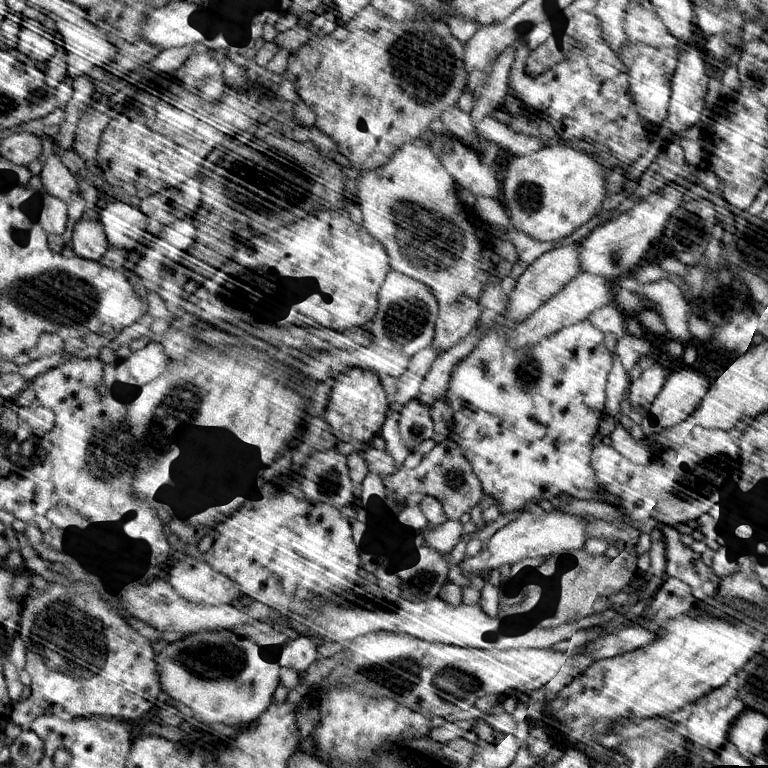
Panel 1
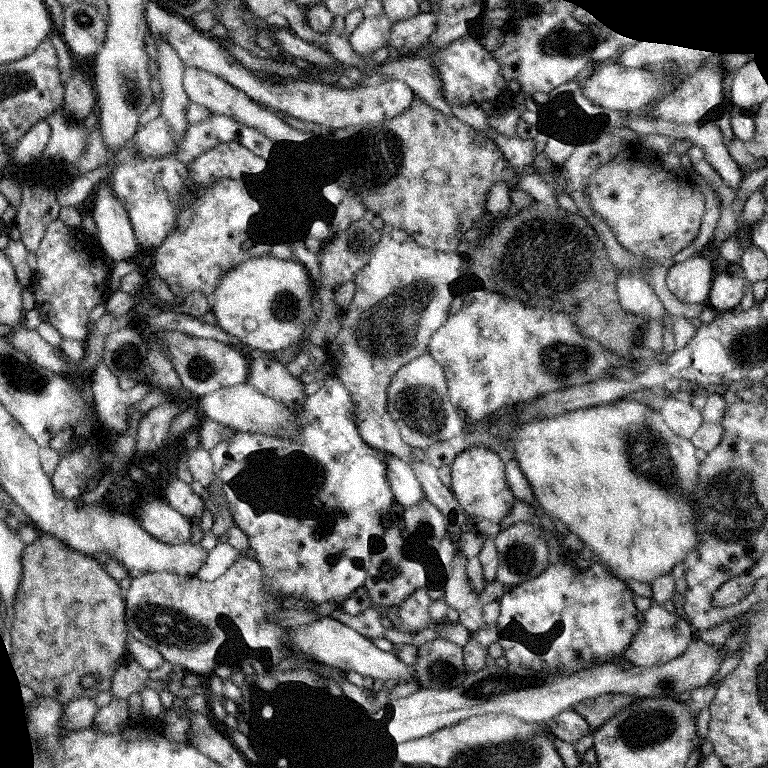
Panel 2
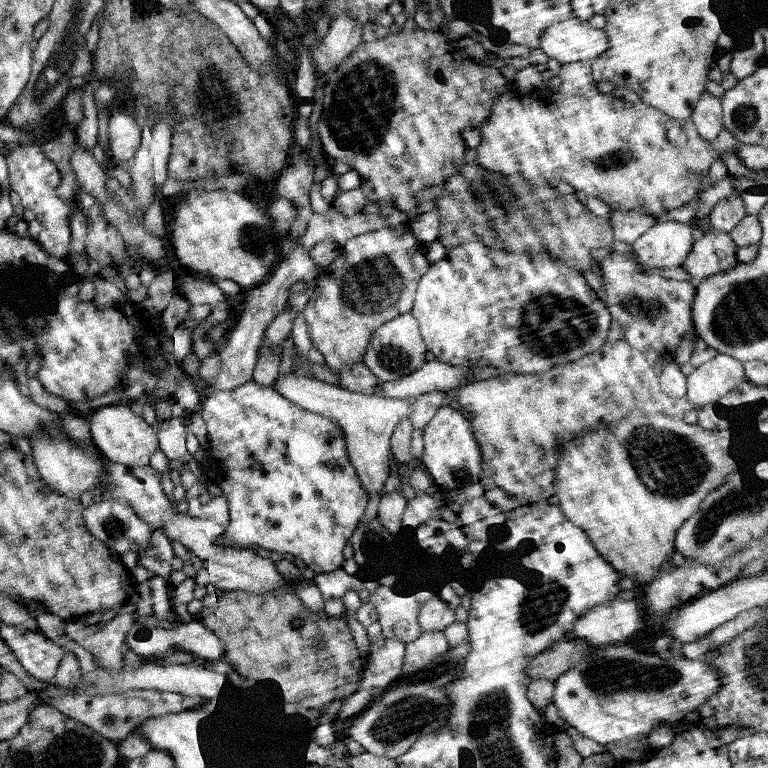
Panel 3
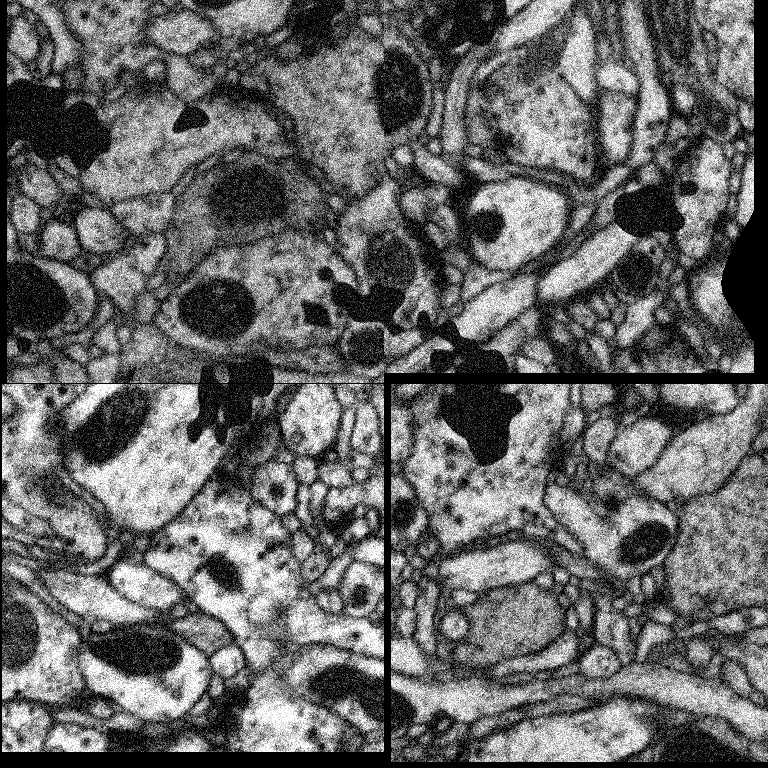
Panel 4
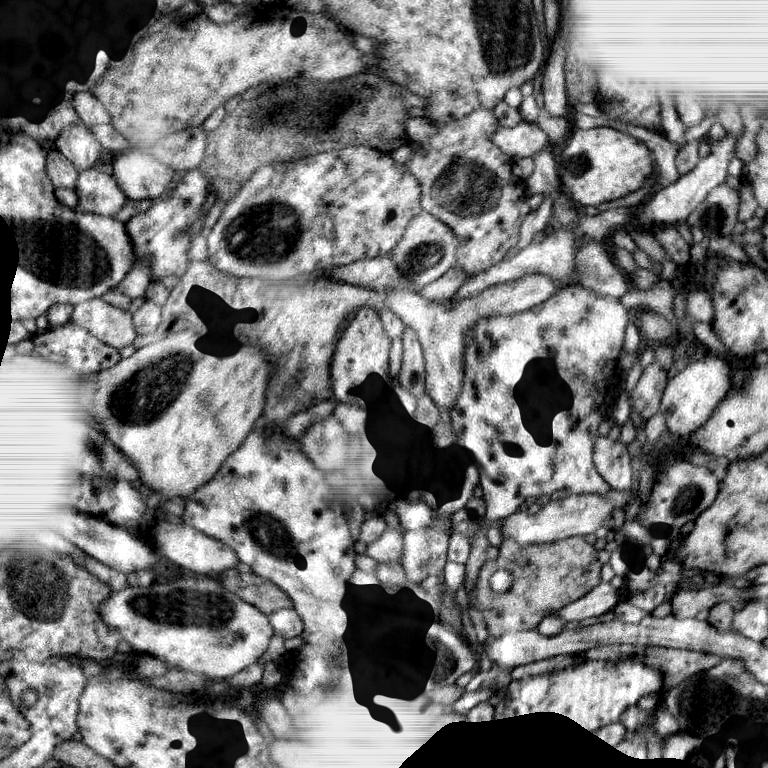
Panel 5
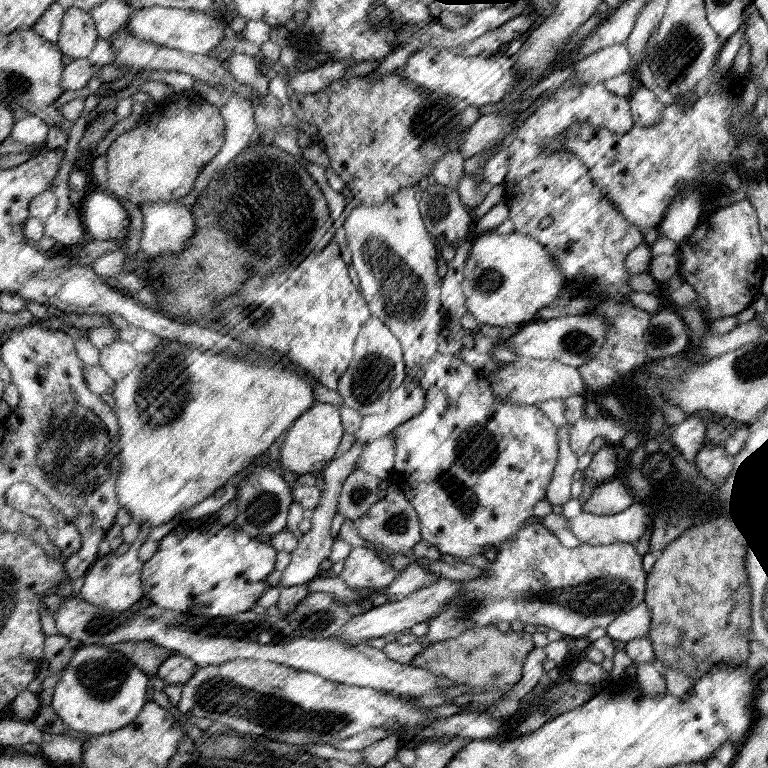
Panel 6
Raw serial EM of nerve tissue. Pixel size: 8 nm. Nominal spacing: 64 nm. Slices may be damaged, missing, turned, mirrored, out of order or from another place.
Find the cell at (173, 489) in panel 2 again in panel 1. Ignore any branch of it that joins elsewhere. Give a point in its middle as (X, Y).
(641, 392)

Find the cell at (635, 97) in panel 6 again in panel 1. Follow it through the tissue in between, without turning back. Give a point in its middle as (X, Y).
(643, 28)

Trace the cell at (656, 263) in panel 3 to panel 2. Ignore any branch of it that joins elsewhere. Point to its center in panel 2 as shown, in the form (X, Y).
(690, 281)

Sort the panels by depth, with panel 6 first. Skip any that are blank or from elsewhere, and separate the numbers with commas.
6, 2, 1, 4, 5, 3

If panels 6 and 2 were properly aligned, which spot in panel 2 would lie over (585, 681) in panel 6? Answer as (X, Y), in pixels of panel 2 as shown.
(188, 719)

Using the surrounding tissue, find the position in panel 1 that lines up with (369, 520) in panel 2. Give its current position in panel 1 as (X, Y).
(469, 424)

